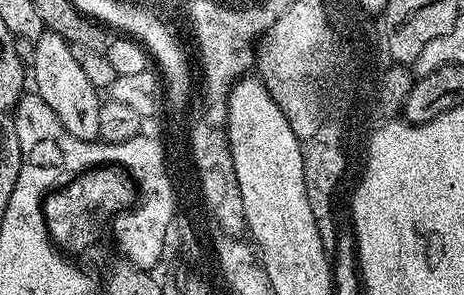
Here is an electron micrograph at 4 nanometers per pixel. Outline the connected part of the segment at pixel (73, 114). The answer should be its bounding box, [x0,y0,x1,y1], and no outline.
[32,30,100,140]

